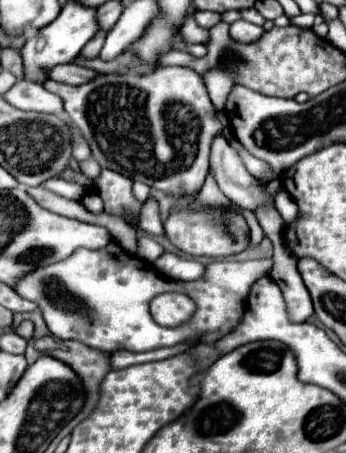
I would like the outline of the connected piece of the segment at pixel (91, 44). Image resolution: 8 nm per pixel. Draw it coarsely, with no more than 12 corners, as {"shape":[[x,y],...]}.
{"shape":[[107,32],[97,34],[81,50],[81,56],[95,58],[103,48]]}

